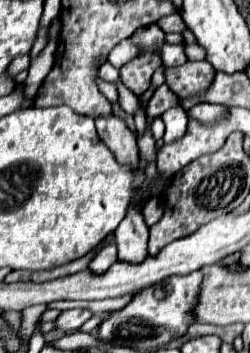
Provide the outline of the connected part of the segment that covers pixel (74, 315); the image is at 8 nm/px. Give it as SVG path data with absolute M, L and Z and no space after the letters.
M76 308L76 310L66 310L58 316L56 320L56 326L58 330L64 330L64 332L76 332L80 330L80 326L92 318L92 312L90 310L82 310L82 308Z

